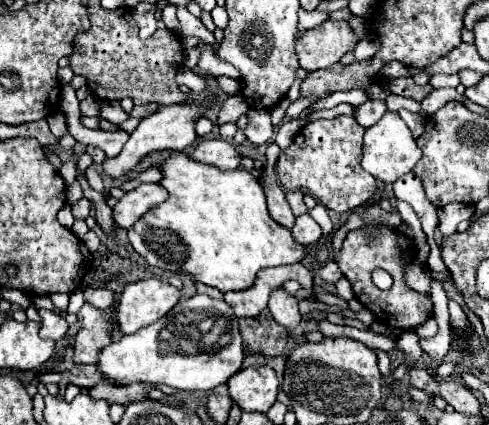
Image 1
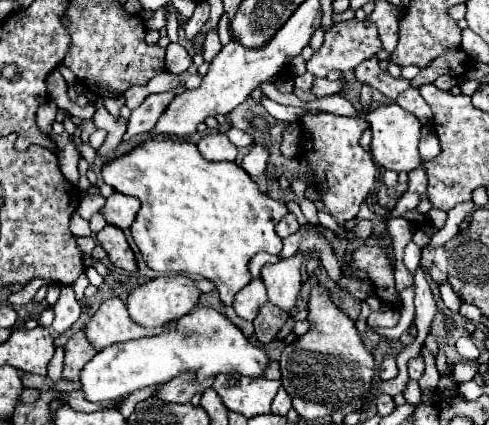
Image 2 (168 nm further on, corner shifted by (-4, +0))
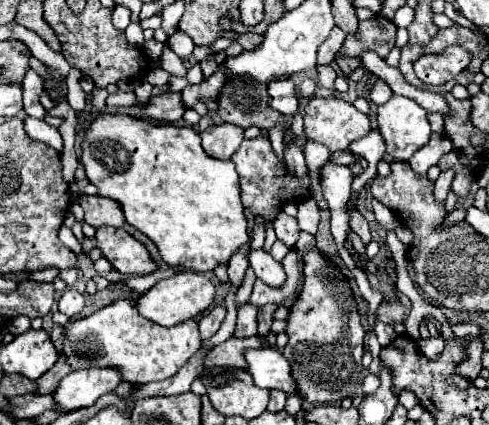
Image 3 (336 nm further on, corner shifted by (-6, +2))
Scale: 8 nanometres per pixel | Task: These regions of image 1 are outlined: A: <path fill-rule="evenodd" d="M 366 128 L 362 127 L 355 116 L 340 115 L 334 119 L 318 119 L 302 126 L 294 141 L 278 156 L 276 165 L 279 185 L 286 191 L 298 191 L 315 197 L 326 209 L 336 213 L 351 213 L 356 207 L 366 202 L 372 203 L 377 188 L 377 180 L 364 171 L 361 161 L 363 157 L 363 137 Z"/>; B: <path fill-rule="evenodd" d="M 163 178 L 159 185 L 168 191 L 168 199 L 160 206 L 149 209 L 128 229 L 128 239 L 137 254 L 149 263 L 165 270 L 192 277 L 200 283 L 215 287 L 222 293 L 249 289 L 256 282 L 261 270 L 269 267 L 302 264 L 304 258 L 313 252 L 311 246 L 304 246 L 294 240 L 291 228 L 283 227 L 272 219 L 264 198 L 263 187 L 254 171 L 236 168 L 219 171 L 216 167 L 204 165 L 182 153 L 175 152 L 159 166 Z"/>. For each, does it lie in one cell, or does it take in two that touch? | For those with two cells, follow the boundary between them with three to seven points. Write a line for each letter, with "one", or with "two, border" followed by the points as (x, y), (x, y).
A: one
B: one

